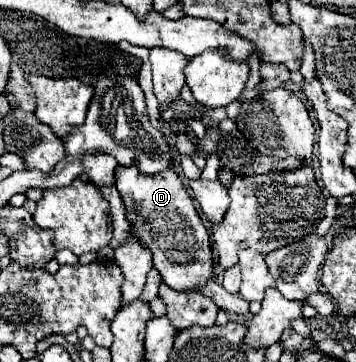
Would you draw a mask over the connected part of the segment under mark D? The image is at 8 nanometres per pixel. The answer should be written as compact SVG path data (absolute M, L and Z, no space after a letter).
M118 165L114 177L114 185L126 205L126 221L134 225L138 241L150 249L154 269L160 273L162 281L176 291L188 291L196 289L200 281L212 279L212 249L208 231L196 213L194 201L174 173L174 167L170 165L164 173L144 175L134 167Z

